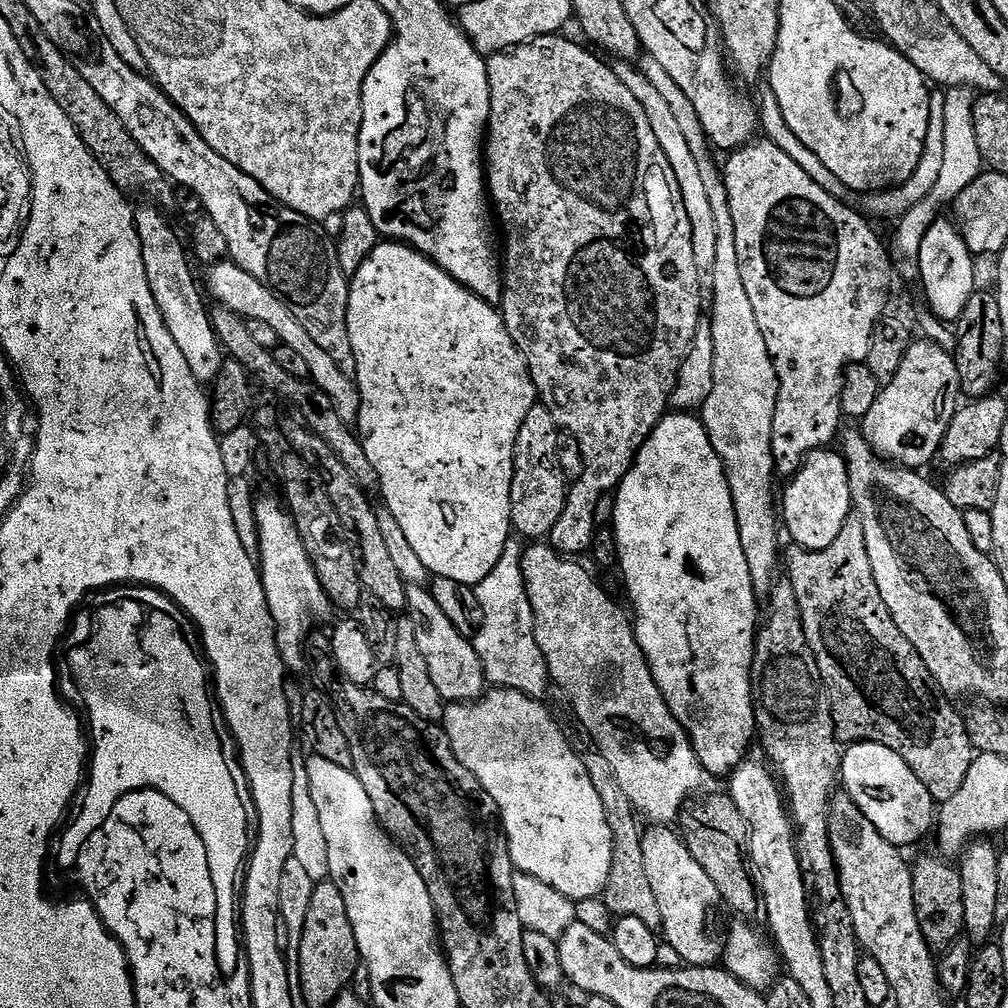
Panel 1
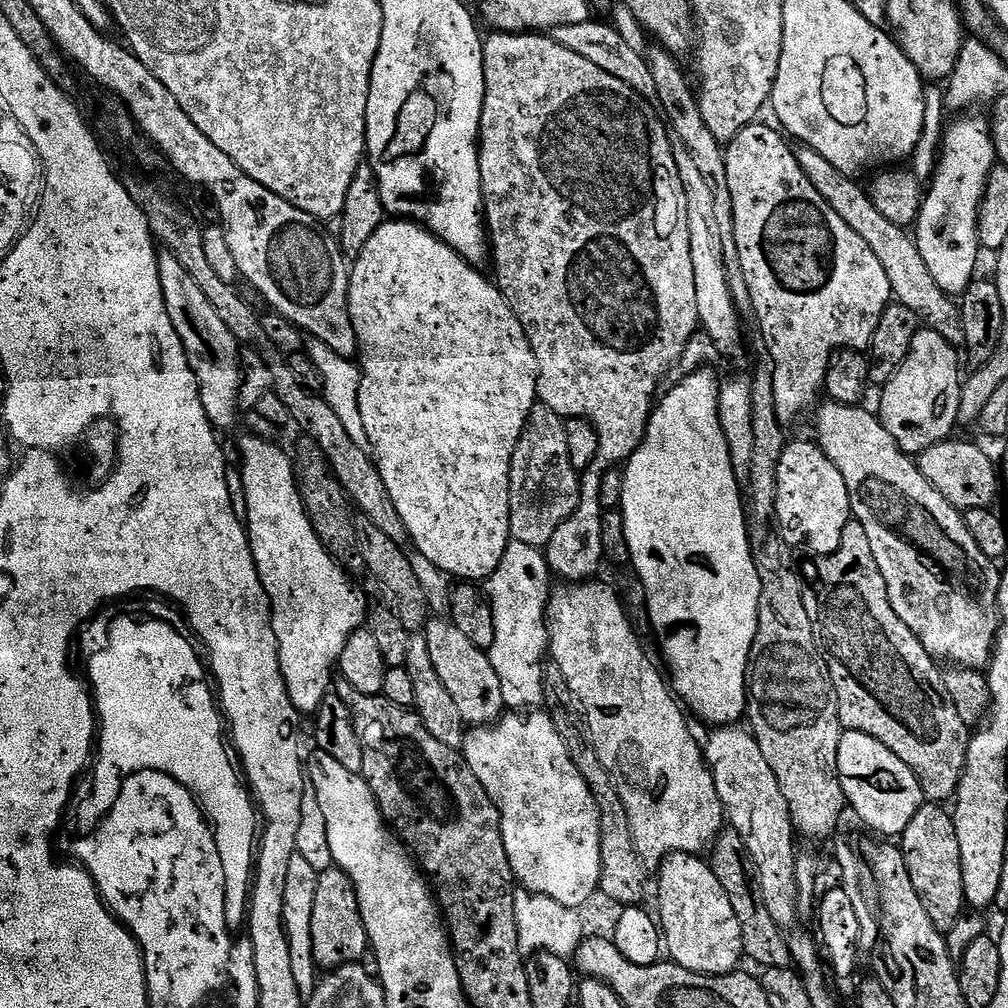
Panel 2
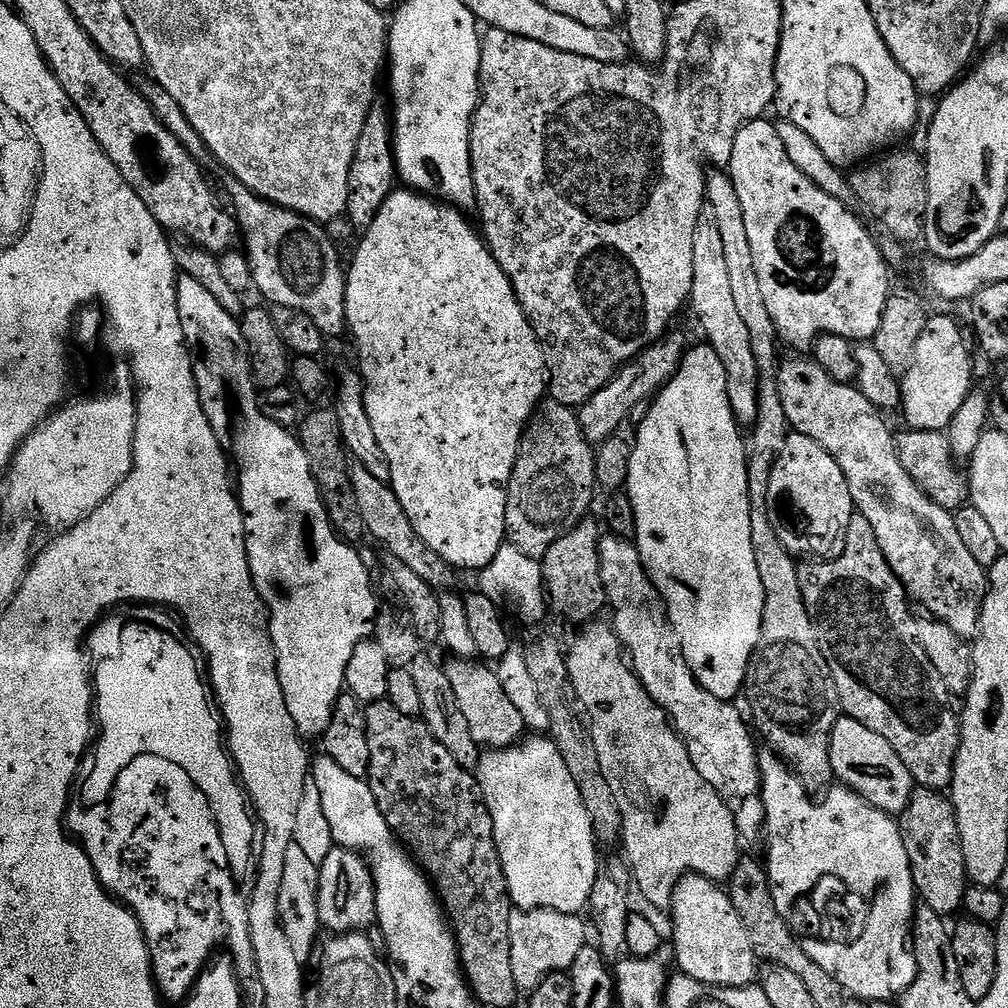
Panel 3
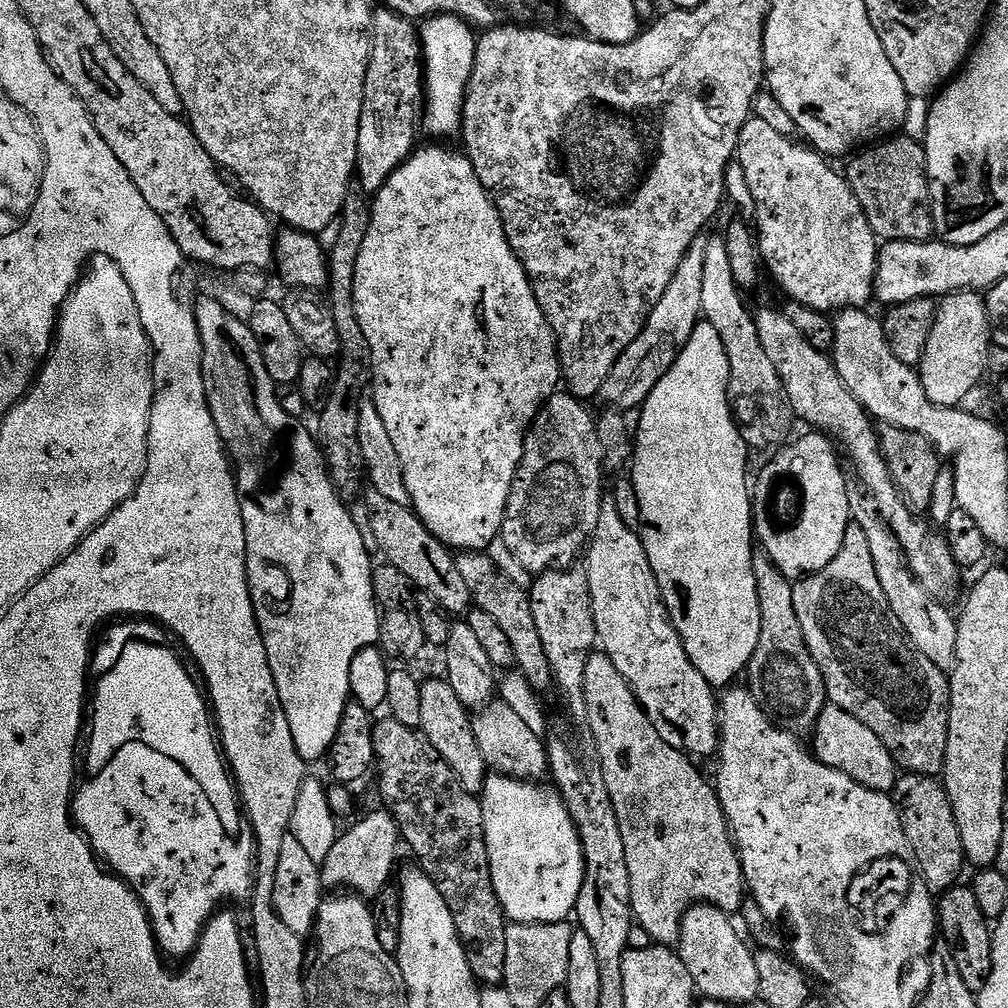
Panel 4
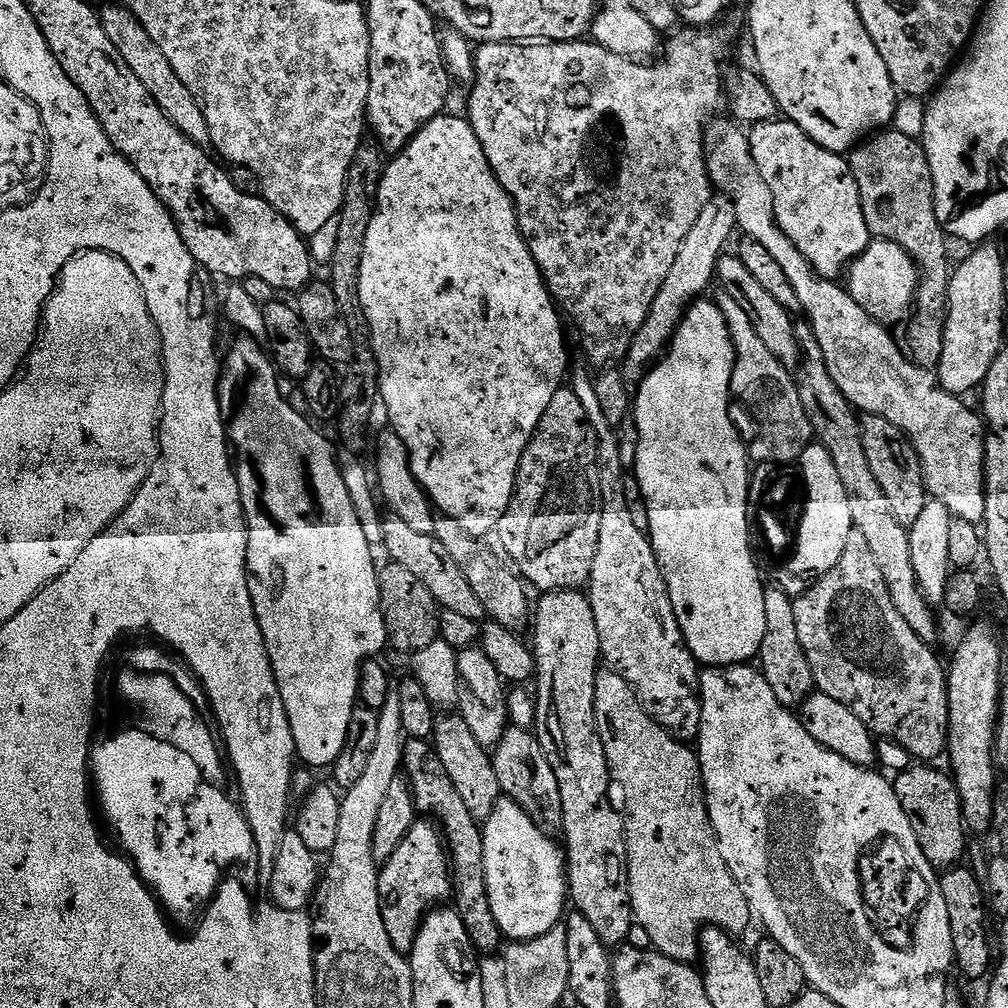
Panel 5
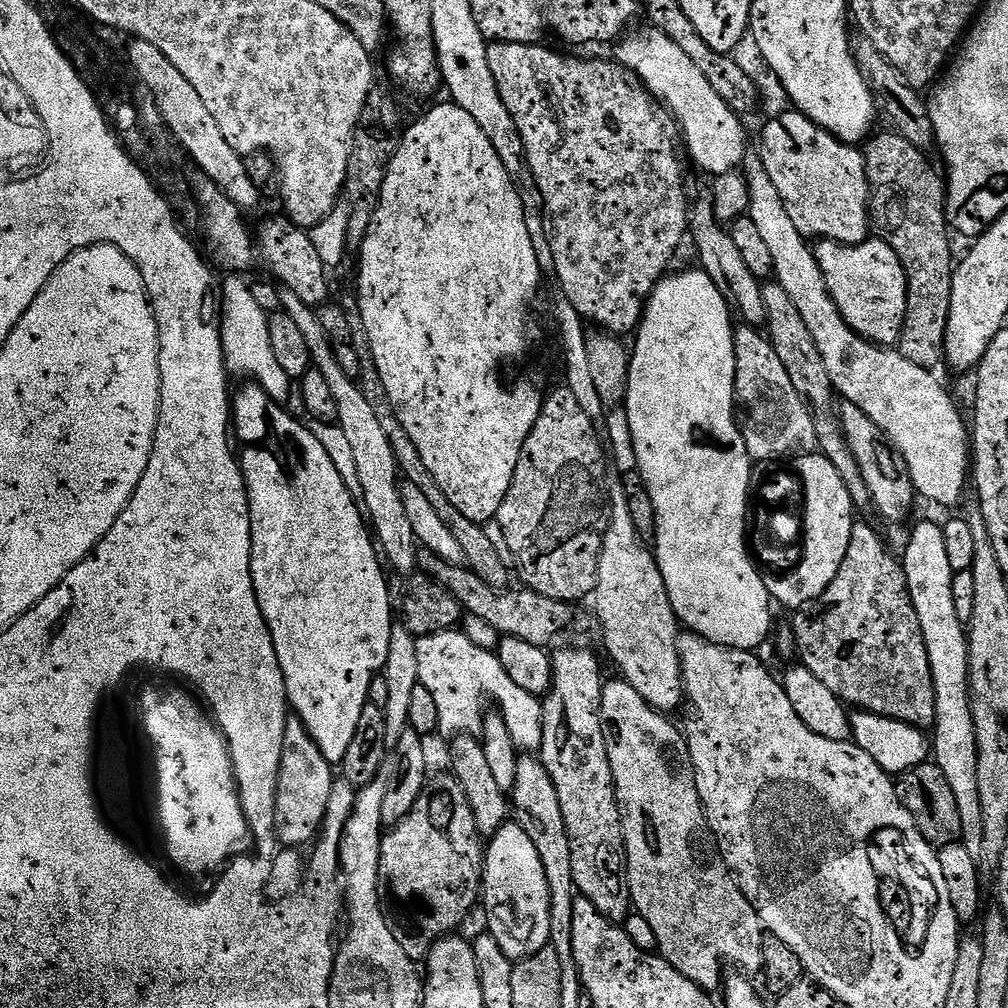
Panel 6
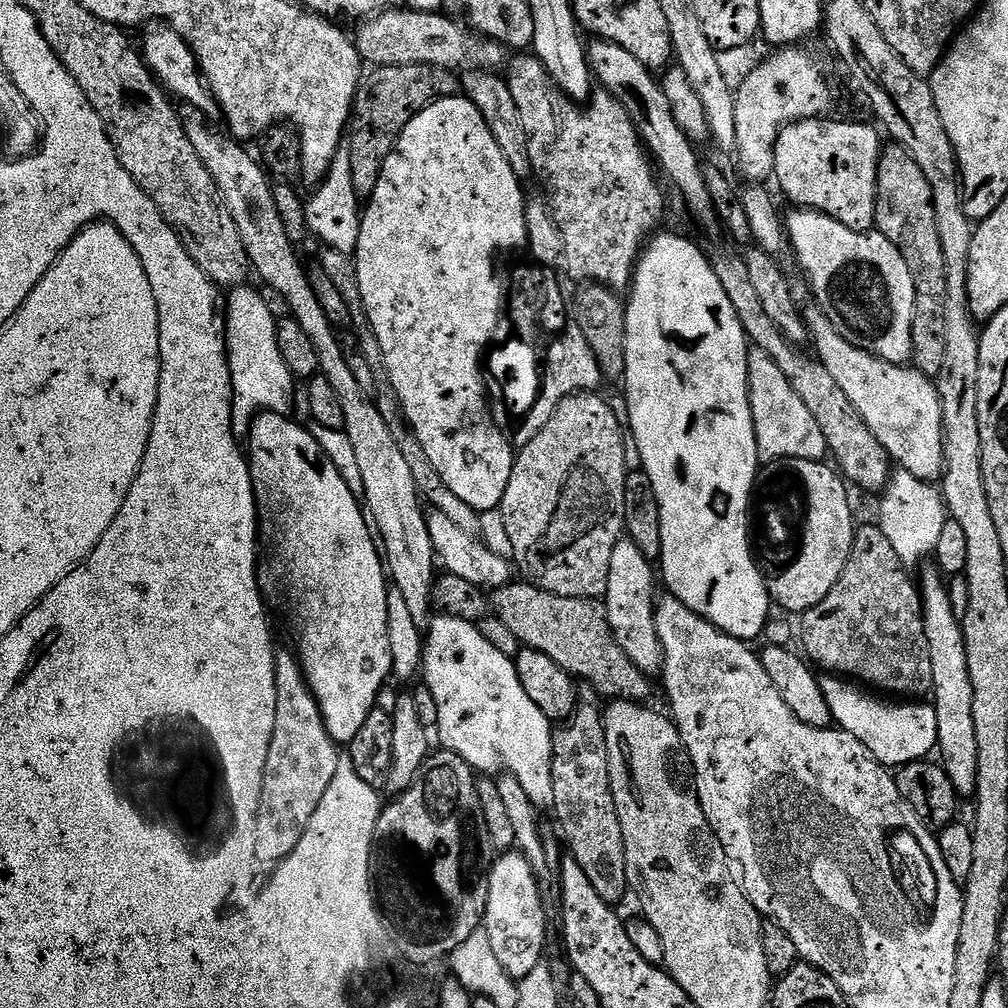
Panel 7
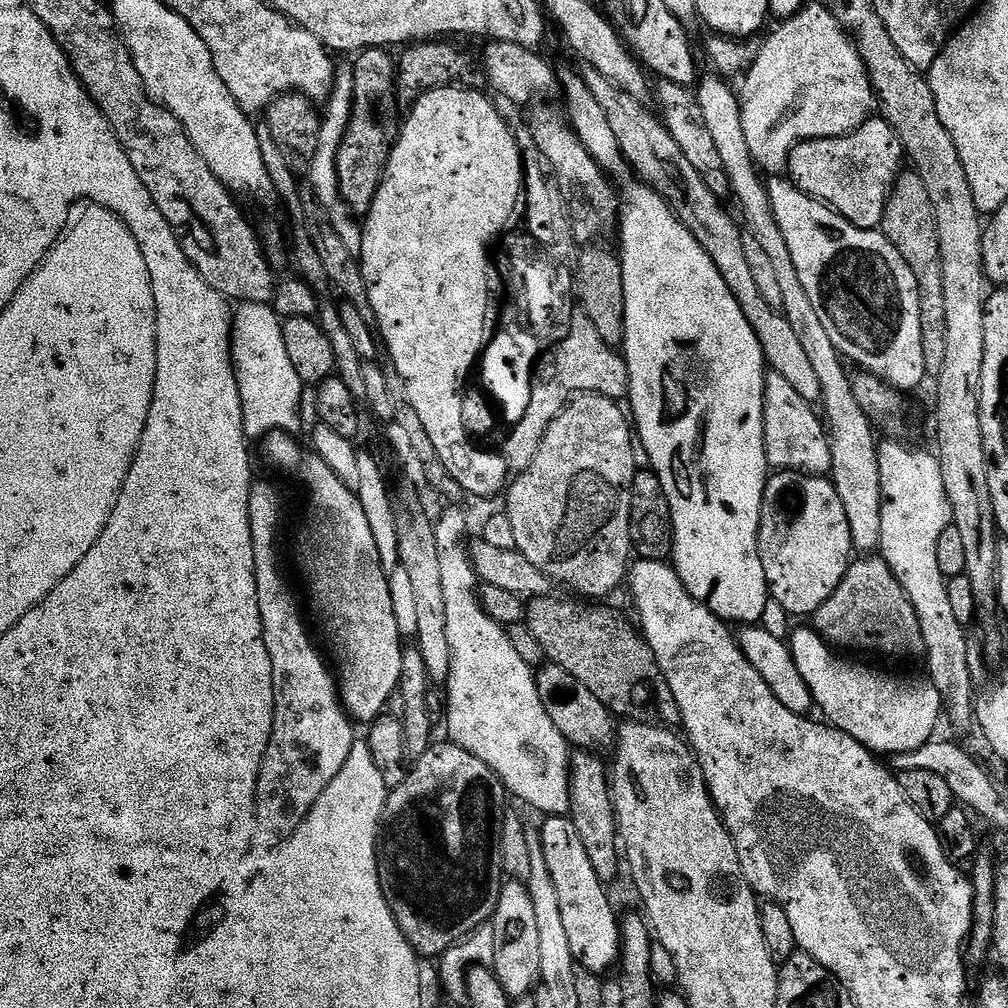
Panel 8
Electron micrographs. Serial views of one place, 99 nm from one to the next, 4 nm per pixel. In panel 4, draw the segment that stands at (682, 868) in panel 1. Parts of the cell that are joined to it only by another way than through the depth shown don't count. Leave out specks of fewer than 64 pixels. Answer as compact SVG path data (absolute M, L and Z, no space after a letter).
M695 904L682 918L678 945L679 956L693 978L695 991L701 997L721 1000L725 1006L748 1004L760 995L756 952L749 947L738 924L736 929L732 920L735 919L729 913L713 904Z

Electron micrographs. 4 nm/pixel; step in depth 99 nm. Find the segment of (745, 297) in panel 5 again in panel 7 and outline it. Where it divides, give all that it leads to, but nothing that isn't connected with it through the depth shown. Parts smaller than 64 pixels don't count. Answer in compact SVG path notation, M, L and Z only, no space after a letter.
M593 39L587 45L587 49L588 64L592 68L592 75L598 81L599 87L611 92L612 97L627 110L643 143L655 161L658 164L660 162L673 186L680 191L680 196L688 203L689 210L706 227L717 227L718 217L714 210L714 202L710 198L710 190L706 190L705 165L700 164L700 156L696 153L697 145L689 140L682 126L678 126L661 81L657 77L656 80L652 77L655 76L653 69L638 62L638 58L630 54L630 50L622 50L622 46L609 40Z

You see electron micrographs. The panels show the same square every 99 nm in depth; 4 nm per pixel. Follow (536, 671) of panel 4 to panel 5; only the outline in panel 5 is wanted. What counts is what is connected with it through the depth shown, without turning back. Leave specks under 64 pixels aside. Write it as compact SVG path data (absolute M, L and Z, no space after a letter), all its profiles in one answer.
M437 515L433 535L438 542L442 542L446 554L450 554L450 558L454 558L454 562L458 562L458 570L462 570L462 574L466 574L466 582L470 582L474 594L478 594L478 602L482 602L485 617L493 624L506 626L506 630L523 633L524 627L527 624L529 627L530 624L529 589L526 587L525 581L509 567L505 557L500 554L495 556L484 545L483 539L466 534L466 530L462 530L462 526L458 526L458 522L454 522L448 516Z

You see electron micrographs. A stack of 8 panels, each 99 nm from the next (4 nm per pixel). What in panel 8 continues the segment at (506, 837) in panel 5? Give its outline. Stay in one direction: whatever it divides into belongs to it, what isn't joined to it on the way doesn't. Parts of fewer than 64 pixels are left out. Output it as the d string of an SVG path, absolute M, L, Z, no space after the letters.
M505 883L490 923L494 928L494 952L490 967L498 982L502 982L502 990L506 990L512 1000L529 995L537 987L540 978L540 952L538 921L527 883Z

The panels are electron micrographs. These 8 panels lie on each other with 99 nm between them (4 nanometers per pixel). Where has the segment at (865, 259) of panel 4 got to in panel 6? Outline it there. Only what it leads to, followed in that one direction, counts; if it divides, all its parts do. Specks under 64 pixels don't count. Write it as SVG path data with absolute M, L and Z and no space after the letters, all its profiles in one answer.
M787 111L765 122L758 149L766 174L770 174L770 182L778 186L778 194L782 194L782 202L786 202L786 214L790 214L801 234L813 241L861 244L870 236L863 151L842 143L802 113Z

